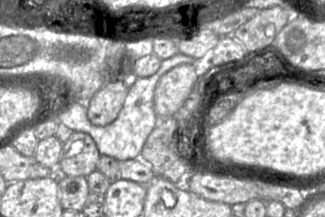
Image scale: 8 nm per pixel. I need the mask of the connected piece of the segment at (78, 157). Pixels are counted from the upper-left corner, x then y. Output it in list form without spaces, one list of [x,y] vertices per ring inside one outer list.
[[[73,132],[63,143],[57,174],[87,177],[97,170],[99,158],[100,153],[91,136],[84,132]]]

